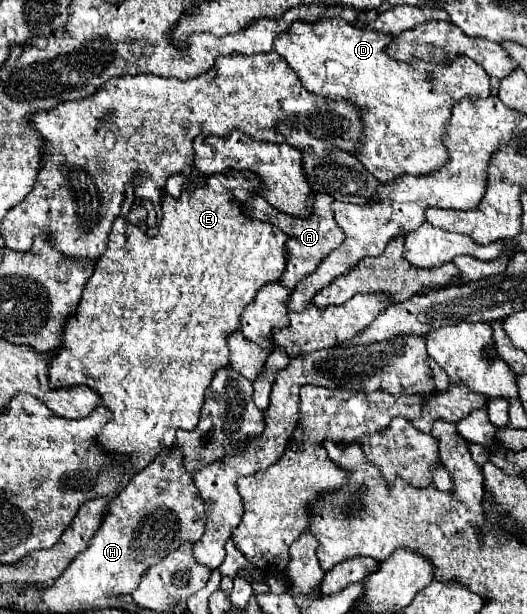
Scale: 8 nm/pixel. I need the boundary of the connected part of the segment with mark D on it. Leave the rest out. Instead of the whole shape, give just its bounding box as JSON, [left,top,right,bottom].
[273,18,489,182]

